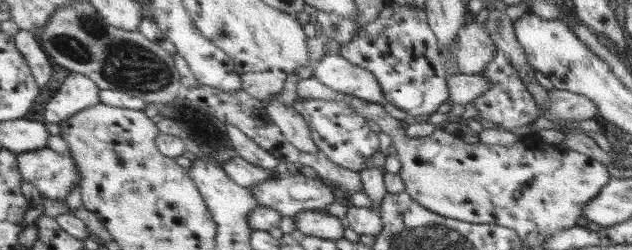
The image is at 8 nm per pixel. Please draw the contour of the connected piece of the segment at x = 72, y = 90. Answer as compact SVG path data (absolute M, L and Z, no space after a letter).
M72 71L44 111L48 123L62 123L101 102L103 89L91 77Z

